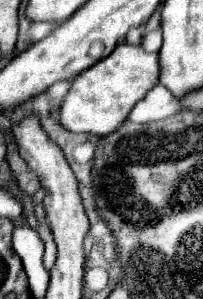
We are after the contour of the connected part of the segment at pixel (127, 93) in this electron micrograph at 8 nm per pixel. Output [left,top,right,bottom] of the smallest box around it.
[60,44,160,136]

